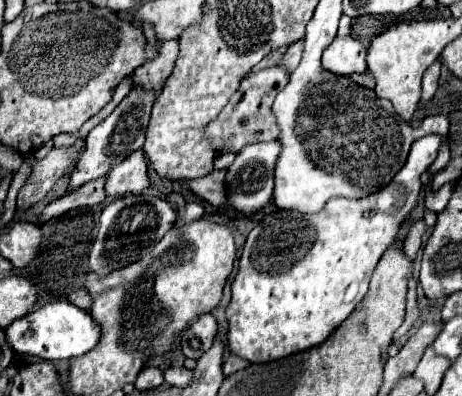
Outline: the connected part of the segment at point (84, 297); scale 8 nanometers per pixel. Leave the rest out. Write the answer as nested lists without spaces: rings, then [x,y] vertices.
[[[81,288],[71,293],[68,297],[68,301],[81,309],[88,310],[91,307],[92,300],[85,290],[85,288]]]

